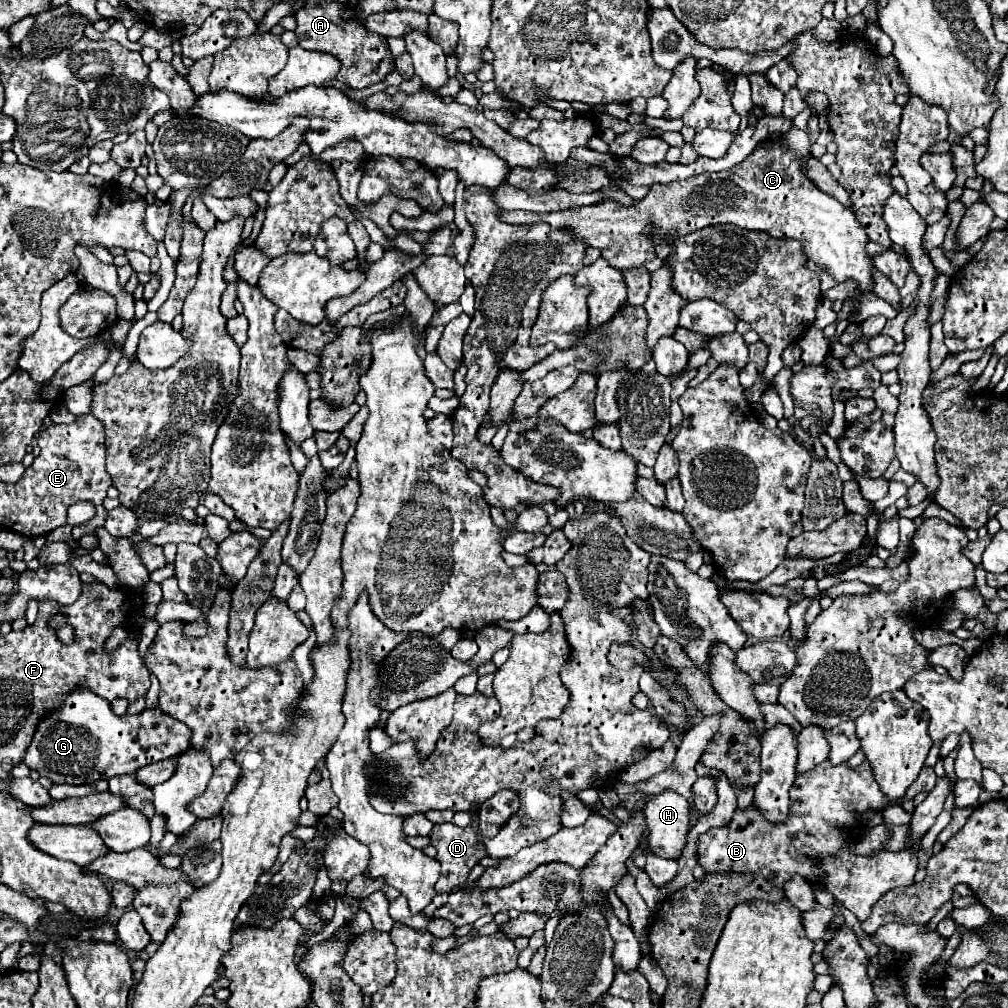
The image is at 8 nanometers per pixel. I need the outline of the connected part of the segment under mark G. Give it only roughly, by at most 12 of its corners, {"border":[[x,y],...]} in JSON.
{"border":[[75,690],[23,762],[91,784],[173,758],[189,728]]}

